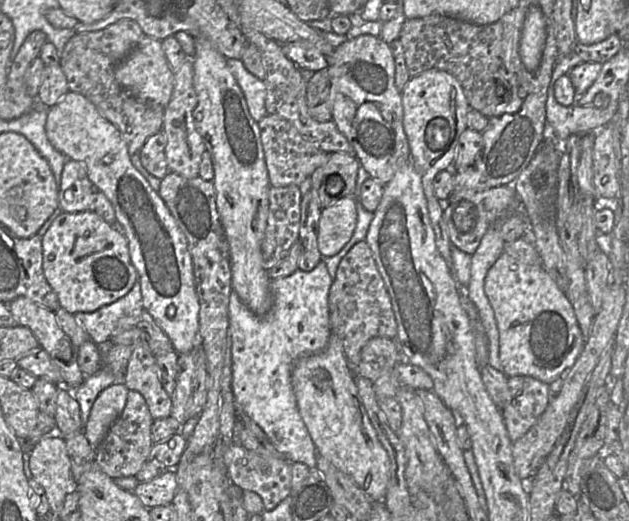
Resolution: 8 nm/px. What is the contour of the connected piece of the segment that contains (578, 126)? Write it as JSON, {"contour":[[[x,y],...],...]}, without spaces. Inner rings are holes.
{"contour":[[[549,85],[546,99],[546,124],[548,136],[564,143],[572,135],[596,132],[611,123],[613,115],[605,109],[582,107],[577,104],[563,106],[554,95],[554,85]]]}

